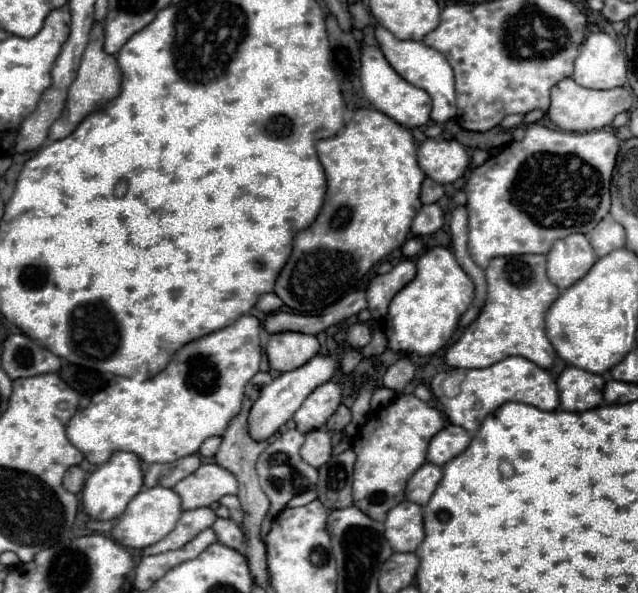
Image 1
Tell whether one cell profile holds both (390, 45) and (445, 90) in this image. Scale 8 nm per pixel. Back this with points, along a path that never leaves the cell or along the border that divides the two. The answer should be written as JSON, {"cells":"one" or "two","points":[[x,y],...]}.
{"cells":"one","points":[[407,48]]}

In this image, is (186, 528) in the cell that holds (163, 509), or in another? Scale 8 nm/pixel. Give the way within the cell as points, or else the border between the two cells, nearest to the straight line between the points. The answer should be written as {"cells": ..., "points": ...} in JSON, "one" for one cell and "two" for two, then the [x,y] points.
{"cells":"two","points":[[138,552],[164,539],[176,527],[184,510]]}

